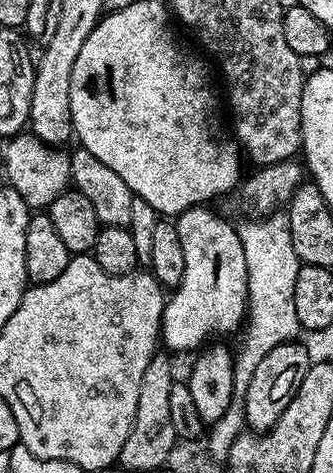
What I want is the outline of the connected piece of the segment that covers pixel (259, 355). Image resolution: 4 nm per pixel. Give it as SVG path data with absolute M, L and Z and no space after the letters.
M272 213L266 217L248 218L248 223L239 223L237 230L241 237L241 249L245 249L245 269L247 270L247 314L245 330L242 332L243 344L239 352L234 352L235 361L235 393L243 396L249 389L249 381L253 377L253 369L277 345L298 340L301 328L297 321L297 309L293 305L293 285L297 285L297 273L301 266L297 253L293 253L293 237L289 233L289 221L286 214Z

